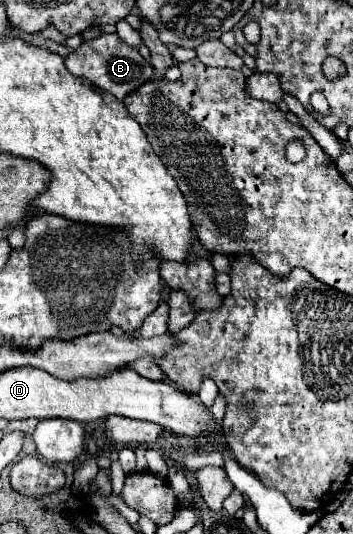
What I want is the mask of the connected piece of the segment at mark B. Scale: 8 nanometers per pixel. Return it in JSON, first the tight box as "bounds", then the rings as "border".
{"bounds":[64,33,152,99],"border":[[[102,33],[96,39],[84,41],[76,51],[72,51],[64,59],[66,69],[74,77],[88,79],[92,85],[96,85],[102,91],[112,93],[116,99],[124,99],[130,91],[138,89],[142,83],[152,79],[152,65],[138,53],[138,49],[126,45],[116,33]]]}

